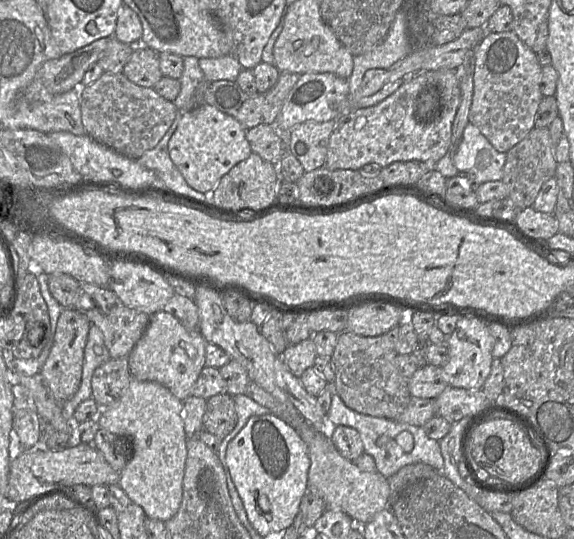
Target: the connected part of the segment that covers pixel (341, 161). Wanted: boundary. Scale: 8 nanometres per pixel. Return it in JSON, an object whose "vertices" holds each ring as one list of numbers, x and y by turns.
{"vertices":[[439,69,407,79,392,95,377,105,352,110,335,120,323,167,329,170,359,170,369,163,386,167,397,161,438,162,450,149,452,124,461,101,456,69]]}

